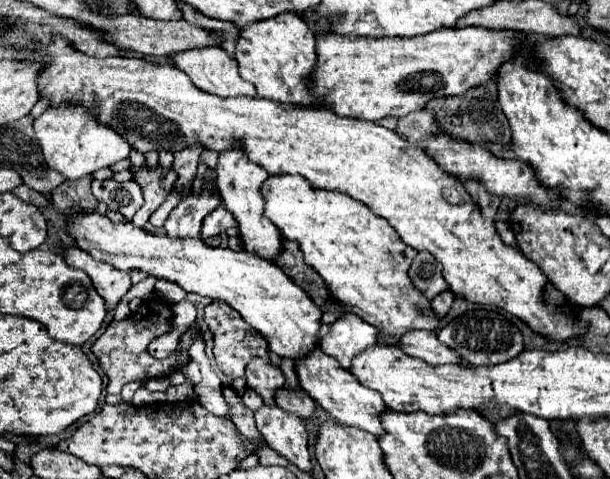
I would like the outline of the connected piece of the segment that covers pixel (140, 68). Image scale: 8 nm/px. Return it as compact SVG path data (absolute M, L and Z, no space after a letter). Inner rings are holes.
M53 34L51 36L51 42L49 44L35 44L35 48L31 50L31 56L25 58L29 62L37 62L37 64L43 64L39 76L37 76L37 84L39 84L39 90L41 90L41 96L39 98L51 98L51 106L61 106L61 104L81 104L85 108L99 108L97 112L97 120L103 122L103 124L111 124L111 128L115 132L121 134L121 138L125 138L129 142L129 146L141 154L147 154L147 152L161 152L161 150L167 150L167 152L177 152L177 150L185 150L189 146L195 146L195 144L201 144L205 150L217 150L219 154L221 152L227 152L231 148L241 148L251 162L259 164L261 168L265 168L269 174L299 174L303 178L307 178L311 182L311 186L315 188L325 188L325 190L337 190L337 192L343 192L343 194L349 194L351 198L367 204L377 216L385 218L395 230L397 234L403 238L405 244L409 244L411 248L415 250L425 250L429 254L433 254L441 264L443 264L443 272L445 272L445 280L451 288L453 294L465 298L467 302L475 302L475 304L491 304L491 306L499 306L503 310L507 310L509 314L521 318L523 322L527 322L535 332L551 338L551 340L569 340L569 338L577 338L585 324L579 322L577 318L571 318L573 312L567 312L567 308L549 308L545 306L543 302L543 286L547 282L547 276L539 270L537 264L533 264L531 260L527 260L523 256L523 252L519 248L513 248L513 246L505 246L495 230L495 224L491 218L483 218L477 204L473 202L473 198L467 194L467 190L463 188L461 180L457 180L455 176L443 172L423 150L419 148L413 148L411 144L407 144L405 140L399 138L399 134L395 134L393 130L387 130L375 122L367 122L367 120L361 120L361 118L341 118L337 114L333 114L331 110L327 108L309 108L309 106L283 106L281 102L269 102L269 100L263 100L263 98L257 98L257 96L235 96L235 98L219 98L215 94L207 94L199 88L193 86L191 78L187 78L187 74L183 74L177 66L171 66L171 64L165 64L165 62L151 62L149 58L127 58L127 56L109 56L109 58L93 58L93 56L87 56L83 52L79 52L67 38L63 38L61 34Z

